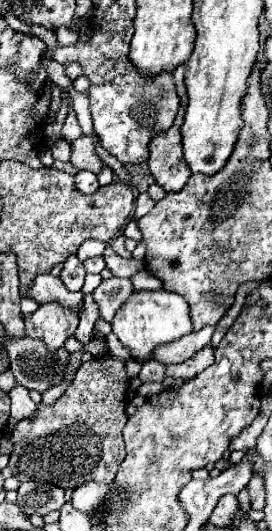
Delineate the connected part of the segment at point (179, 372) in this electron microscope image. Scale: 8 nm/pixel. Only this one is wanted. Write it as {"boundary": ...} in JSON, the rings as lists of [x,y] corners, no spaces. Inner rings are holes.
{"boundary":[[[206,344],[190,360],[186,360],[182,364],[176,364],[176,366],[174,364],[172,366],[166,366],[166,376],[190,380],[190,378],[198,376],[204,368],[208,368],[212,362],[214,362],[214,350],[212,350],[212,344]]]}

